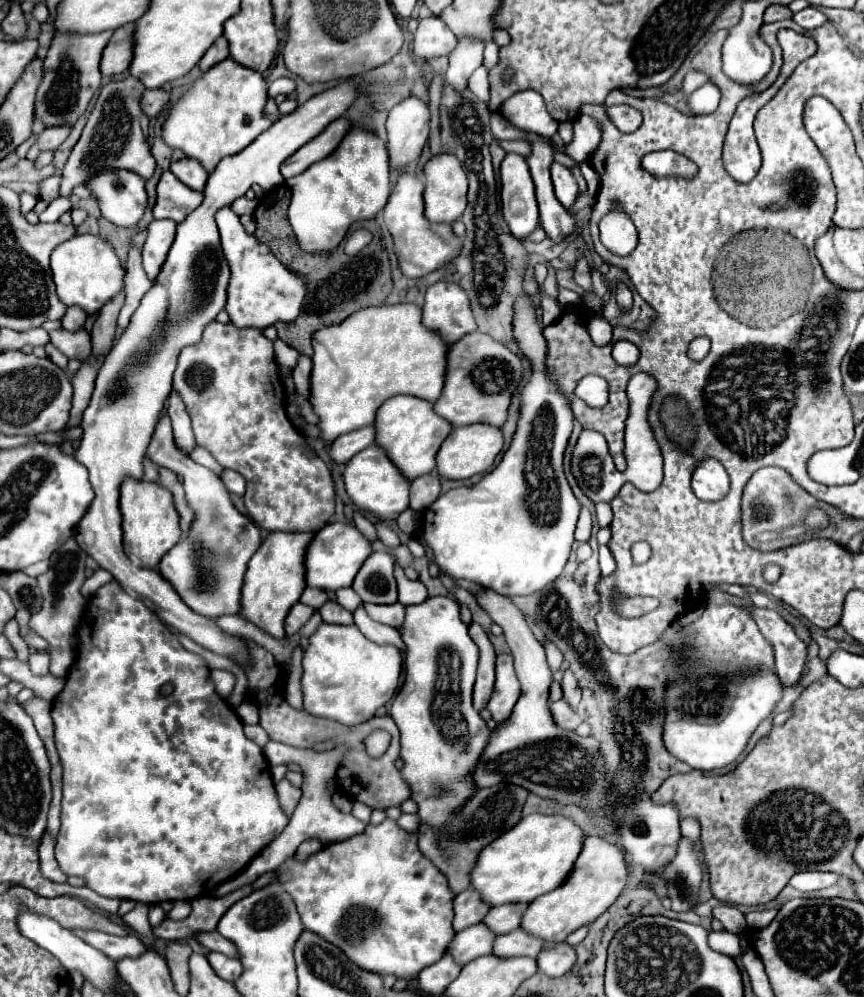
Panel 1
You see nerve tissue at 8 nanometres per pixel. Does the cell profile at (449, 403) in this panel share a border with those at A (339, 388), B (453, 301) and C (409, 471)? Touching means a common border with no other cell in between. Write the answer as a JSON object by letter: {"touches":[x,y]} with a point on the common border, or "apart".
{"A":{"touches":[443,374]},"B":{"touches":[461,337]},"C":{"touches":[440,416]}}

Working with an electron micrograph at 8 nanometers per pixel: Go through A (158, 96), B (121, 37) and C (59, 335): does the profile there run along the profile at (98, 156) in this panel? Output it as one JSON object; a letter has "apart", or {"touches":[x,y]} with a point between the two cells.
{"A":{"touches":[139,105]},"B":{"touches":[118,77]},"C":"apart"}

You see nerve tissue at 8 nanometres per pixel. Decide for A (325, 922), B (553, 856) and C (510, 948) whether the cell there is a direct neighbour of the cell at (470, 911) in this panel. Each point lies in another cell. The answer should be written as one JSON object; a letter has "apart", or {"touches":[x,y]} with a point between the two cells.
{"A":{"touches":[452,915]},"B":{"touches":[479,897]},"C":"apart"}

